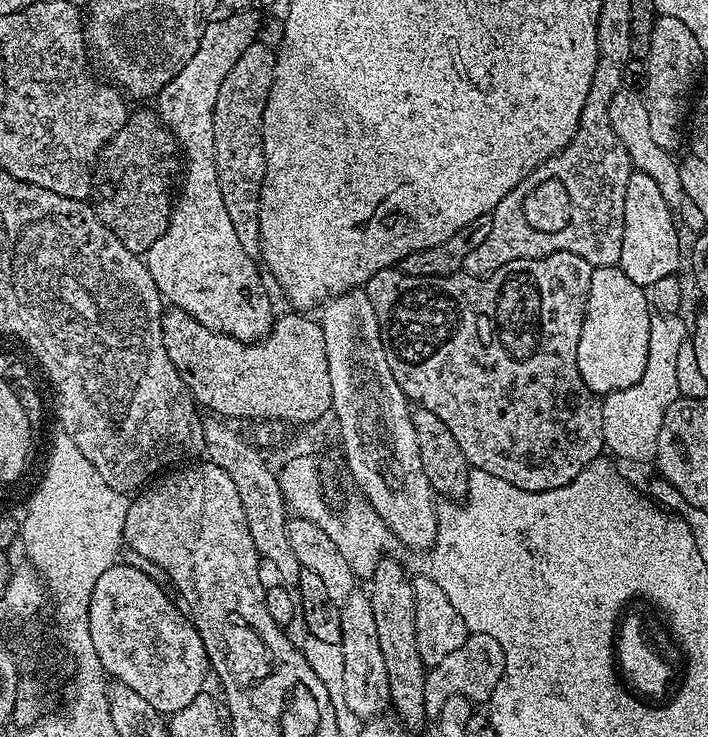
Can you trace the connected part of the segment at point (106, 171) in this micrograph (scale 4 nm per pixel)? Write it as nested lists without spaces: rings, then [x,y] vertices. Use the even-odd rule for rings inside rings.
[[[133,111],[128,121],[114,134],[114,138],[100,151],[100,159],[94,173],[94,207],[100,214],[100,220],[121,242],[126,250],[137,254],[147,253],[148,248],[162,234],[168,225],[174,203],[174,180],[172,175],[178,172],[178,141],[155,111]]]

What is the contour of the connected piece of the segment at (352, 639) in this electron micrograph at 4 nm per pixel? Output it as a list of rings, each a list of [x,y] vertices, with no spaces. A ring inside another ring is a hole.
[[[360,590],[353,591],[340,604],[342,620],[342,662],[346,662],[344,694],[350,710],[363,721],[383,716],[390,708],[390,686],[386,678],[386,662],[382,658],[382,645],[378,642],[378,629],[374,623],[374,610],[370,610],[367,595]]]

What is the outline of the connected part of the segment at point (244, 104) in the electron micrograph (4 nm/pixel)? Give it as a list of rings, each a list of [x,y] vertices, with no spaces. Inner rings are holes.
[[[263,42],[246,46],[242,58],[238,58],[238,62],[234,62],[234,70],[230,70],[230,74],[226,74],[226,78],[222,78],[222,86],[218,89],[218,102],[214,102],[214,162],[218,170],[218,186],[222,190],[222,202],[226,202],[226,214],[230,214],[230,223],[234,225],[234,234],[238,234],[238,242],[242,242],[242,250],[246,250],[246,254],[250,254],[254,258],[261,255],[260,191],[262,190],[262,182],[264,181],[264,111],[266,110],[266,102],[270,94],[270,86],[274,82],[275,65],[276,54],[271,47],[268,49]]]

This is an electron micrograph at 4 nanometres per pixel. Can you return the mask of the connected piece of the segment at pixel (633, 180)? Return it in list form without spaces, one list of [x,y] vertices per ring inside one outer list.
[[[633,171],[626,186],[626,206],[624,207],[624,229],[622,230],[622,254],[619,268],[635,284],[651,286],[660,278],[675,273],[680,264],[680,236],[672,221],[673,209],[668,207],[658,182],[650,174]]]

